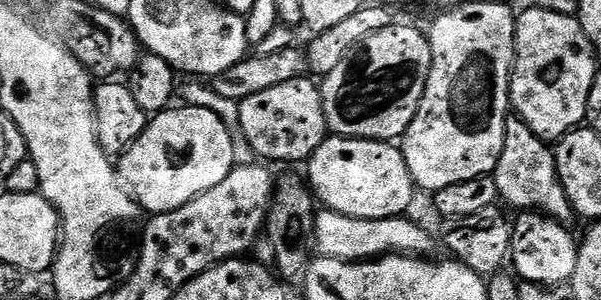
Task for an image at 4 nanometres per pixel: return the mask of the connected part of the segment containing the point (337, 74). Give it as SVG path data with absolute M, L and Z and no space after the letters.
M395 24L368 36L356 48L352 48L348 56L344 56L344 60L332 68L332 72L321 79L320 89L327 127L343 138L369 138L372 142L389 143L401 139L420 108L431 68L429 37L423 31L421 34L416 27Z

